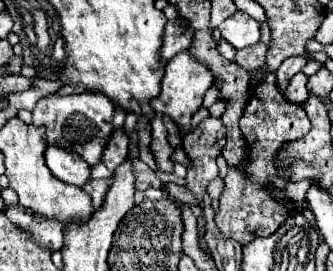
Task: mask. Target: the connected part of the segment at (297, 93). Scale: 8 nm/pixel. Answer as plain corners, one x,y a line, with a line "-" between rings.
294,74
294,76
292,76
292,80
288,82
286,90
284,90
284,96
286,96
290,102
304,104
304,102
306,102
306,98
308,98
306,80
308,80
308,76
306,76
306,74

